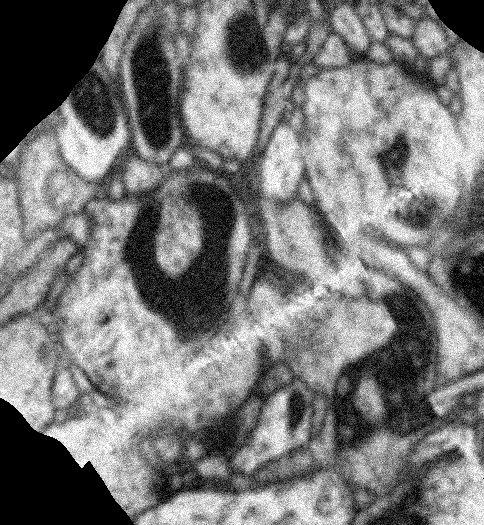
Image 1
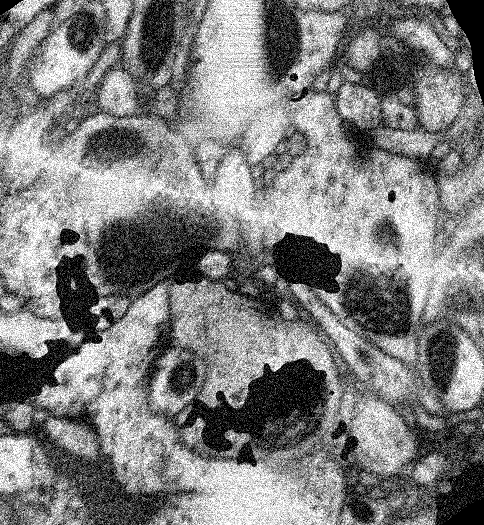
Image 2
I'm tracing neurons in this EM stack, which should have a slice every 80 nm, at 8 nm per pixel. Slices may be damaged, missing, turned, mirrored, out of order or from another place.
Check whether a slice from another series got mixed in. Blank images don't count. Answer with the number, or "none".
none

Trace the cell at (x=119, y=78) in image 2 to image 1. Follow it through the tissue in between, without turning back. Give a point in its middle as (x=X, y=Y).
(x=140, y=176)

